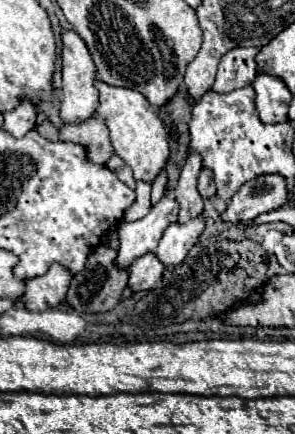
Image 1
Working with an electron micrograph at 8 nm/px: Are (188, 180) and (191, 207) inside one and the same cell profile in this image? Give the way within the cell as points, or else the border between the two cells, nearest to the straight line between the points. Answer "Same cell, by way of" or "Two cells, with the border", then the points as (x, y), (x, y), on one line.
Same cell, by way of (191, 194)

